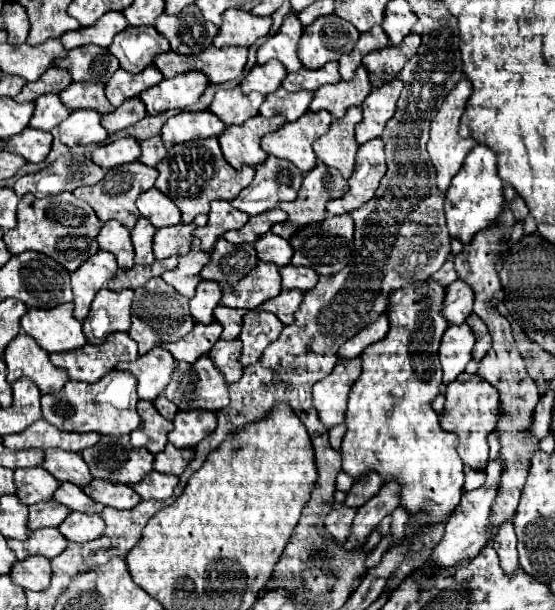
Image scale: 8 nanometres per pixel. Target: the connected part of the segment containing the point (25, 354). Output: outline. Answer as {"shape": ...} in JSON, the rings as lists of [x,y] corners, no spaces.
{"shape":[[[19,333],[11,345],[7,345],[3,357],[7,363],[9,383],[27,377],[39,387],[41,393],[57,393],[69,381],[65,371],[51,365],[49,353],[25,333]]]}

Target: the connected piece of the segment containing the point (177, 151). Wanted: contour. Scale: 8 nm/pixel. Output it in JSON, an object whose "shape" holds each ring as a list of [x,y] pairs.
{"shape":[[[217,137],[169,147],[165,159],[157,165],[157,171],[159,177],[155,181],[155,187],[179,207],[183,223],[191,223],[199,213],[207,213],[209,203],[215,199],[225,199],[225,201],[235,199],[253,181],[255,173],[253,167],[243,167],[241,171],[235,171],[231,165],[227,165]]]}

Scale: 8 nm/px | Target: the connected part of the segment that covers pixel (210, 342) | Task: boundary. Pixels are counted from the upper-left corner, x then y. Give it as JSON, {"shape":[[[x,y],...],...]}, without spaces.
{"shape":[[[217,321],[203,325],[197,323],[187,337],[183,337],[177,343],[167,343],[165,349],[175,357],[175,361],[185,361],[185,363],[195,363],[201,355],[207,355],[209,349],[219,341],[221,327]]]}

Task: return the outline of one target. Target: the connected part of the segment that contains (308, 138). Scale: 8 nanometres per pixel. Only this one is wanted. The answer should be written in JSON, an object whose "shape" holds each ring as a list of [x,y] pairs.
{"shape":[[[307,111],[293,123],[285,123],[277,133],[265,135],[261,145],[267,155],[291,161],[301,173],[309,173],[317,165],[313,141],[327,133],[333,117],[327,111]]]}

